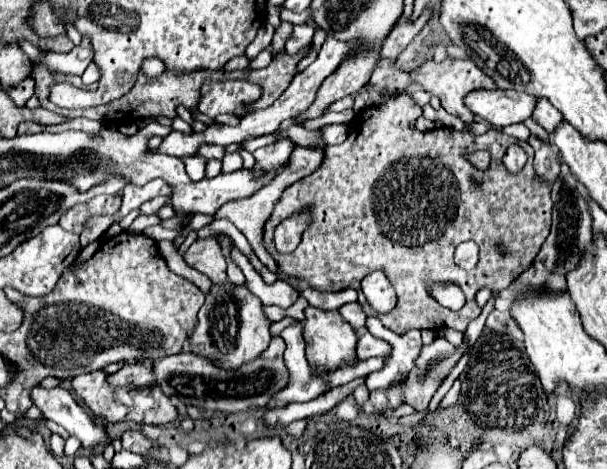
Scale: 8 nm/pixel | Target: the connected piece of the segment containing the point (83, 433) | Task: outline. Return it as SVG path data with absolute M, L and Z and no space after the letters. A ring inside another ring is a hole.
M36 384L30 390L30 398L48 420L54 420L56 424L64 426L70 436L76 436L84 450L96 452L110 442L106 426L96 424L88 408L80 404L68 390L60 386L44 388L42 384Z

